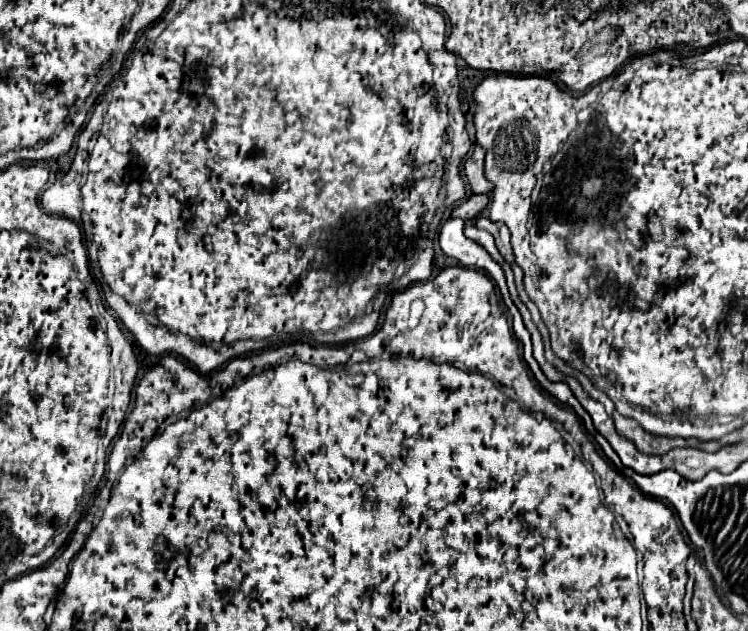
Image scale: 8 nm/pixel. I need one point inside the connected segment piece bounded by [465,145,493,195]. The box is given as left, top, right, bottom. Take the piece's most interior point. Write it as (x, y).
(474, 170)

